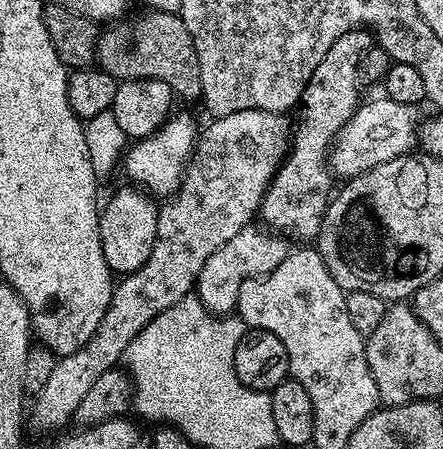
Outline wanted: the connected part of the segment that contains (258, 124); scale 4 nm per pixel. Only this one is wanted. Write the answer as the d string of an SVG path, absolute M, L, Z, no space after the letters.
M245 110L232 112L232 116L220 116L211 121L211 126L201 131L198 141L194 143L194 152L186 164L186 172L182 175L182 183L173 194L161 203L156 224L156 240L152 244L152 256L144 260L135 274L127 274L114 287L114 295L108 304L108 312L104 312L104 320L96 328L92 340L71 354L61 355L55 368L44 383L44 388L33 395L34 407L29 407L28 414L42 430L58 430L67 421L73 419L76 408L80 408L80 400L92 389L92 384L100 380L104 372L115 369L123 361L128 344L141 332L160 312L172 308L181 298L187 297L197 287L200 268L208 261L208 256L216 252L236 232L240 232L255 221L262 207L262 198L266 189L274 179L278 165L282 163L290 149L292 126L280 114L263 110Z

